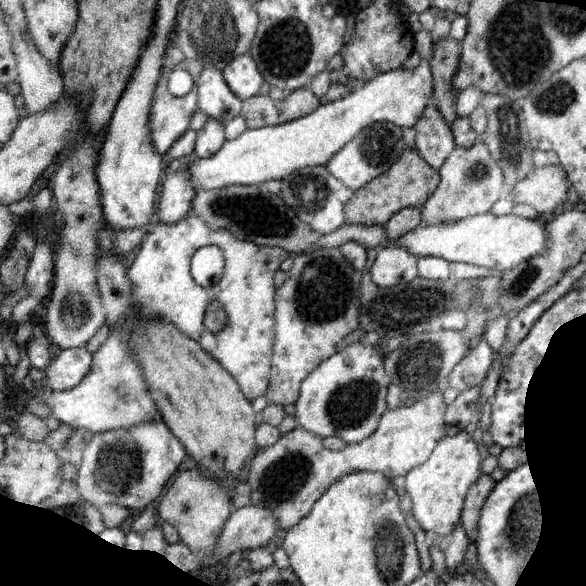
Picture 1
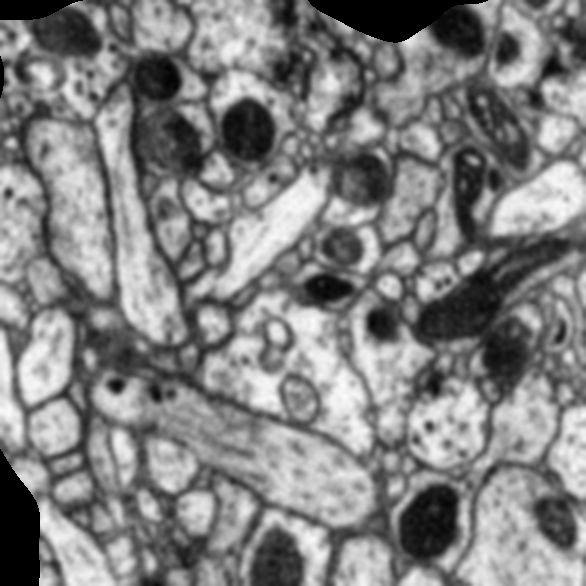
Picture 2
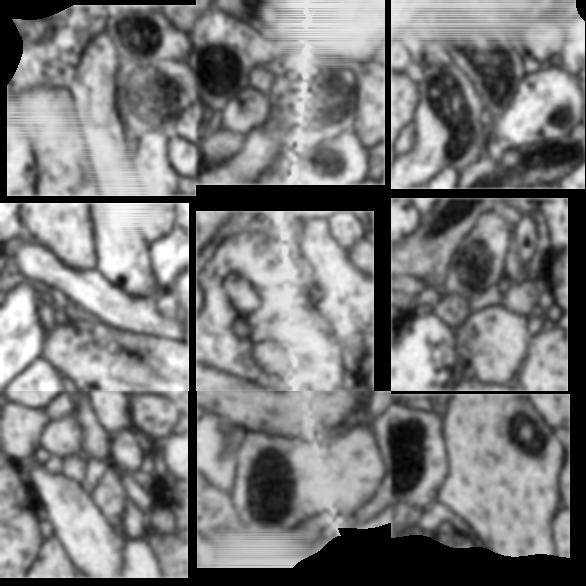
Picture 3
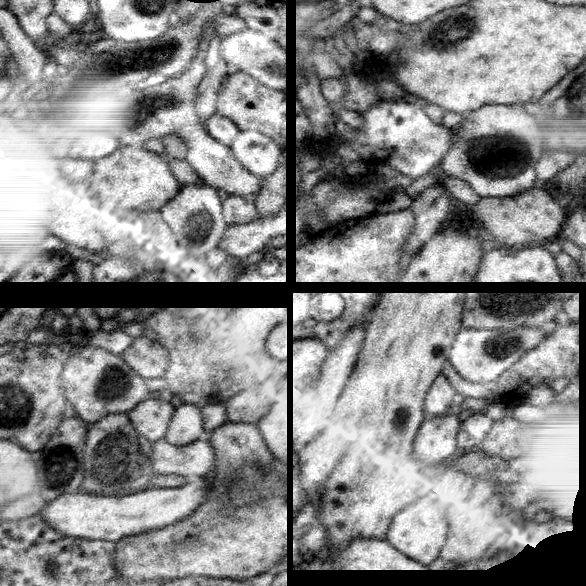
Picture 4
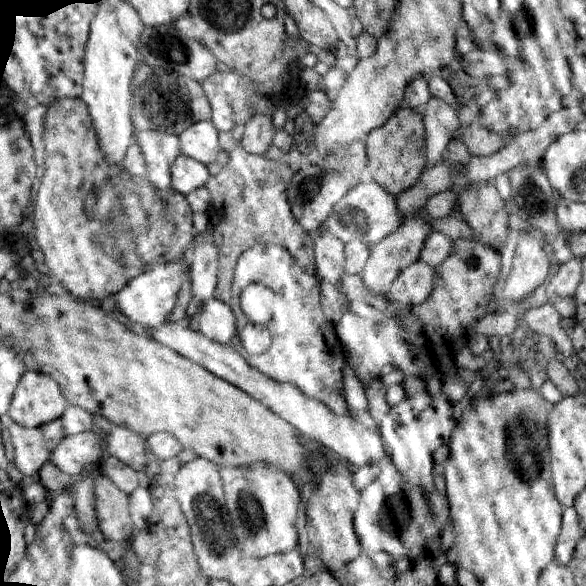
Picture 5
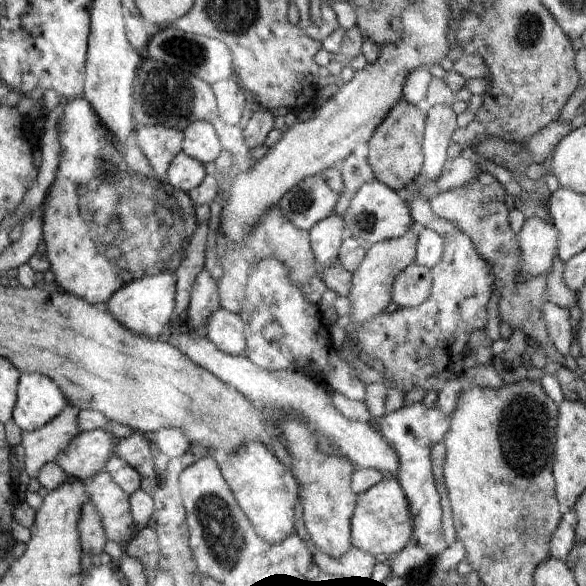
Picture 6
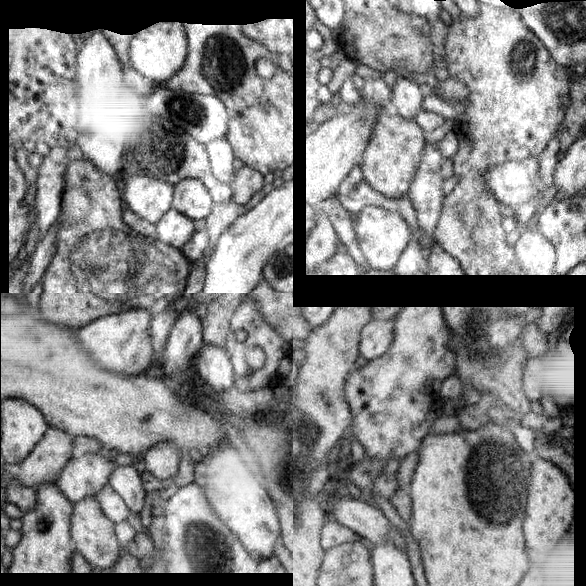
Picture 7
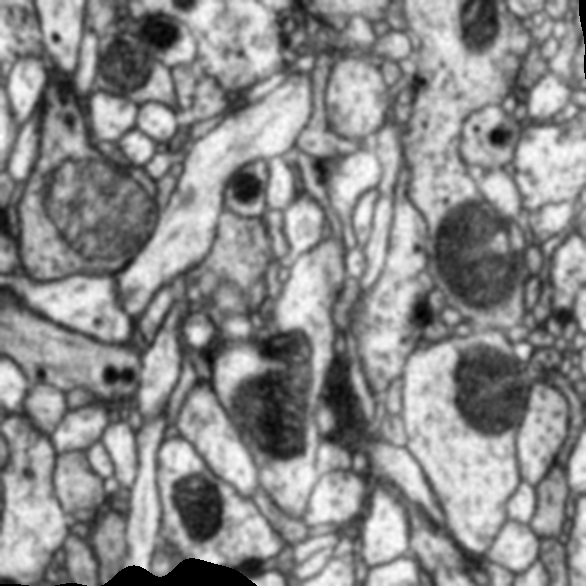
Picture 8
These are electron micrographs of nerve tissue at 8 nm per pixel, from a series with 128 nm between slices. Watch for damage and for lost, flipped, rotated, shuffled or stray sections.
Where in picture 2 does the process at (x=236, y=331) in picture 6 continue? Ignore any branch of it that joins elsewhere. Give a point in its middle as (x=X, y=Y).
(x=214, y=322)

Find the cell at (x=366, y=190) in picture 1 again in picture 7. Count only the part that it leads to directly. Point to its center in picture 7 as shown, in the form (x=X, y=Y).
(x=390, y=165)

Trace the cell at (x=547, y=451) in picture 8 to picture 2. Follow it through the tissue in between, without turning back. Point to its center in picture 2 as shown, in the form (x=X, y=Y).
(x=580, y=458)

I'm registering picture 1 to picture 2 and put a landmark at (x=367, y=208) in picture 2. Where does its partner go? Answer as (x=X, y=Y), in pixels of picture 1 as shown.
(x=362, y=174)

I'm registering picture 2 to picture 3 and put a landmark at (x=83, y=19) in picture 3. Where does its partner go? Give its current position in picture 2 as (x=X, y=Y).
(x=106, y=60)

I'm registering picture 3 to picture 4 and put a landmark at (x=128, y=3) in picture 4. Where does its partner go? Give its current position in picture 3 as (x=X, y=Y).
(x=563, y=93)

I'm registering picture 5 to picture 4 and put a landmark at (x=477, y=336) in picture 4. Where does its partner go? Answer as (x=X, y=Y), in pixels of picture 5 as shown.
(x=213, y=488)

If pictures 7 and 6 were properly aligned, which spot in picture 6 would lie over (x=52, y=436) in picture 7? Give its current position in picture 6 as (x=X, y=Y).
(x=70, y=409)

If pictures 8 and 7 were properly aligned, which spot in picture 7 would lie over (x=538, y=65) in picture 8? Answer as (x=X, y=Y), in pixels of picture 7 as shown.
(x=581, y=119)

